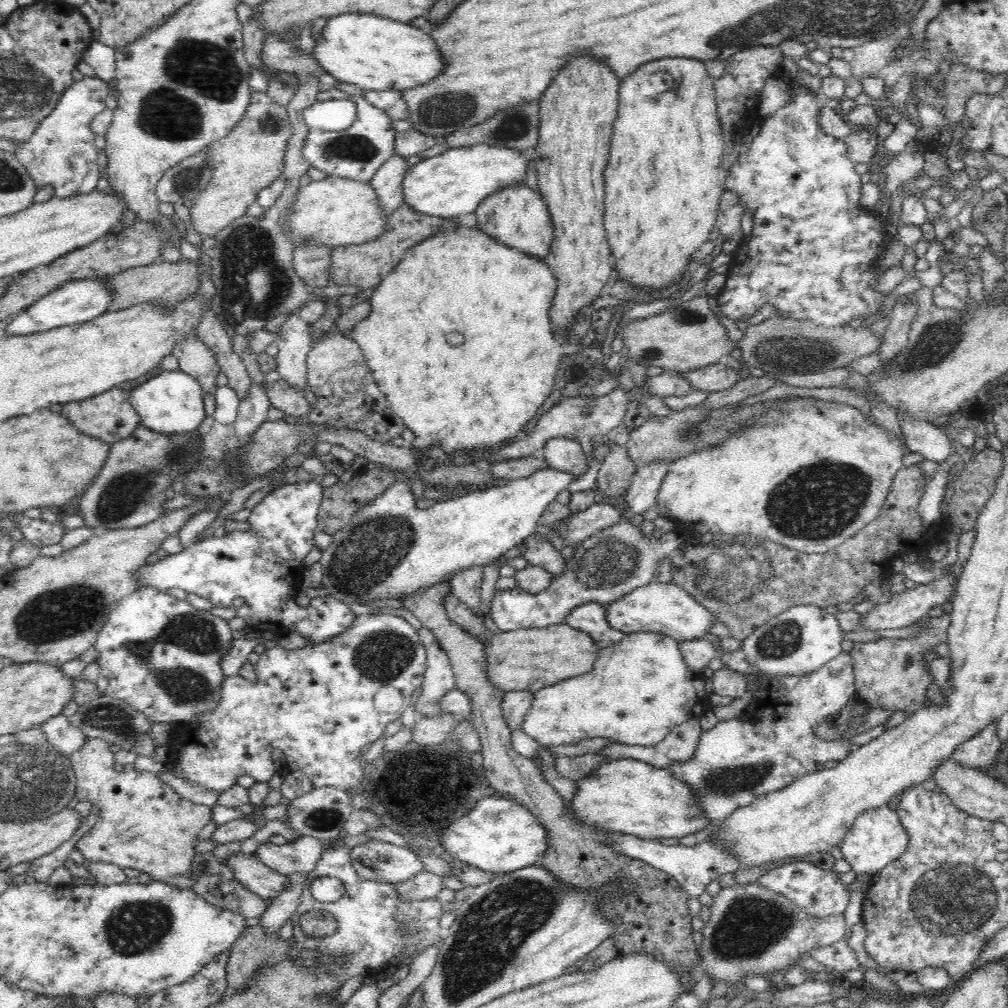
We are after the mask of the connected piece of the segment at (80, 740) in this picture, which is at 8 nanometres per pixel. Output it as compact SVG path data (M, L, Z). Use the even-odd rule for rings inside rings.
M60 714L46 720L41 726L47 741L65 758L70 758L83 744L86 744L86 735L80 728L72 726L70 719Z

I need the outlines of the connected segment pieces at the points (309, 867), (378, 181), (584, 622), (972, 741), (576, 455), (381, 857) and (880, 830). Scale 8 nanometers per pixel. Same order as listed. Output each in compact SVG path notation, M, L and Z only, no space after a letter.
M302 835L297 841L284 845L271 842L260 844L254 854L270 868L288 876L294 872L312 872L326 847L326 842Z
M395 154L376 172L370 182L384 215L392 215L404 203L402 182L410 164Z
M586 603L572 609L566 616L566 624L572 629L586 632L601 650L619 644L625 634L610 626L606 618L606 605Z
M999 718L998 720L994 720L992 724L988 724L986 728L980 730L976 736L964 740L964 742L954 750L954 754L952 754L951 758L954 759L956 763L967 768L989 770L990 766L996 762L997 754L1004 745L1004 742L997 737L999 735L996 730L998 721Z
M549 438L539 454L548 466L574 475L574 480L588 470L587 450L576 439Z
M377 839L351 848L350 858L362 879L384 883L406 882L424 870L412 849Z
M888 805L880 808L870 808L852 823L849 831L840 840L840 849L843 852L843 858L848 861L855 874L877 873L885 866L888 866L893 860L900 858L908 846L908 831L900 822L898 813Z

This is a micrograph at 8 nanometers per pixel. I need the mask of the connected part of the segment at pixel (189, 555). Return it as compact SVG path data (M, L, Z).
M319 479L277 488L251 510L248 518L251 531L220 532L216 536L192 544L190 548L182 549L179 553L169 554L155 563L143 564L143 567L135 570L137 583L140 587L151 586L159 591L182 588L190 594L206 598L216 608L230 608L234 598L245 598L245 603L235 612L246 621L246 626L251 630L262 634L271 631L277 637L295 632L308 638L310 646L324 640L332 640L332 636L342 634L356 620L356 614L349 605L340 599L334 599L332 595L311 598L307 607L300 607L296 603L296 596L300 592L302 564L305 556L314 547L314 531L317 530L317 516L323 490L324 488L319 485Z

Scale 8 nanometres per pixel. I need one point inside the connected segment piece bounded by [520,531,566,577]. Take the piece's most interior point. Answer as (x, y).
(538, 551)

